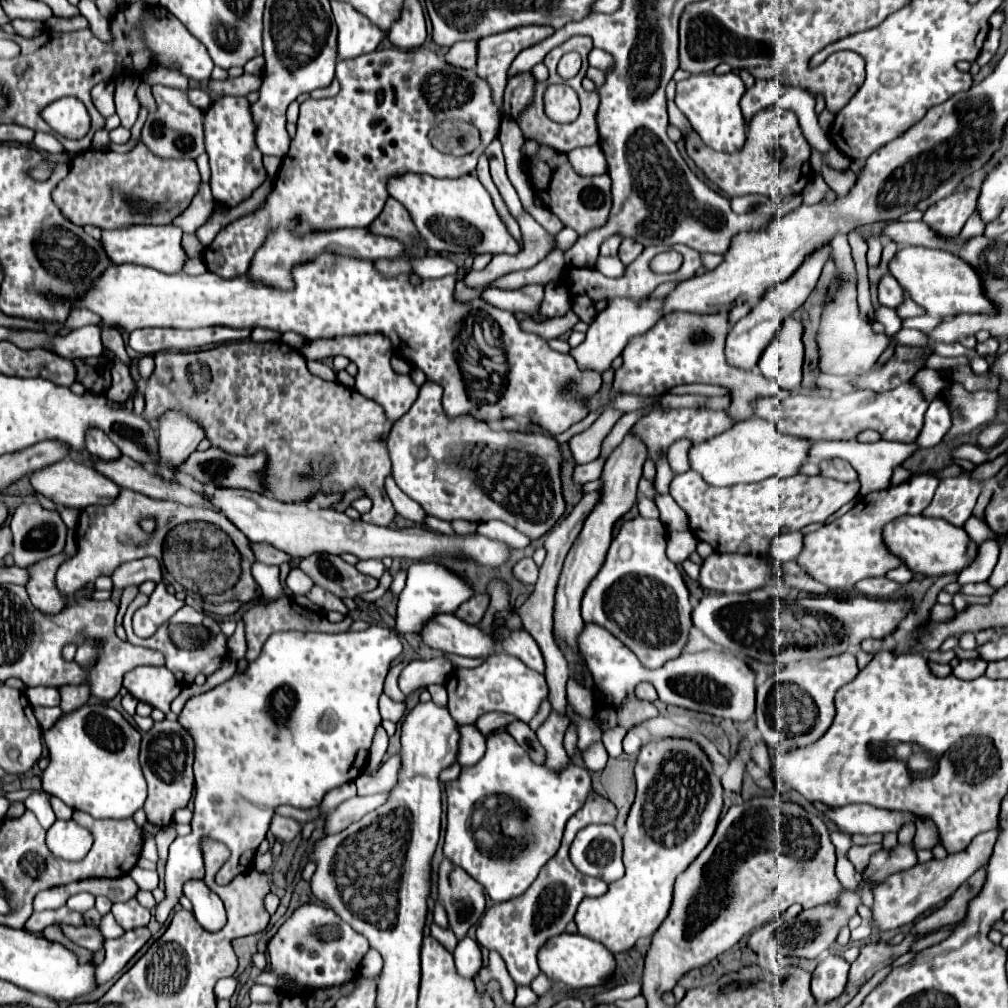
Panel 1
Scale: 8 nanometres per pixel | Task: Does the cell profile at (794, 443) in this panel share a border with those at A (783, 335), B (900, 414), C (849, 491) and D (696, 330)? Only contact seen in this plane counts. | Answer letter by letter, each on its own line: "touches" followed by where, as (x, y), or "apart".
A: apart
B: touches (784, 431)
C: touches (739, 483)
D: touches (745, 419)

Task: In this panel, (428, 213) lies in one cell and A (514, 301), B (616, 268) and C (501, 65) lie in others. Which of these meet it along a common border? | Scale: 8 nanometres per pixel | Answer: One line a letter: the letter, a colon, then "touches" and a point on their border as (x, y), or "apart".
A: apart
B: apart
C: apart

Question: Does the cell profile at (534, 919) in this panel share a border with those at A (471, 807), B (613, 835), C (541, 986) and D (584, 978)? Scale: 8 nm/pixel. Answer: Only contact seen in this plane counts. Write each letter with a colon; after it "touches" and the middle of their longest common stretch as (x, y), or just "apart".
A: touches (550, 858)
B: touches (573, 863)
C: touches (535, 978)
D: touches (542, 946)

